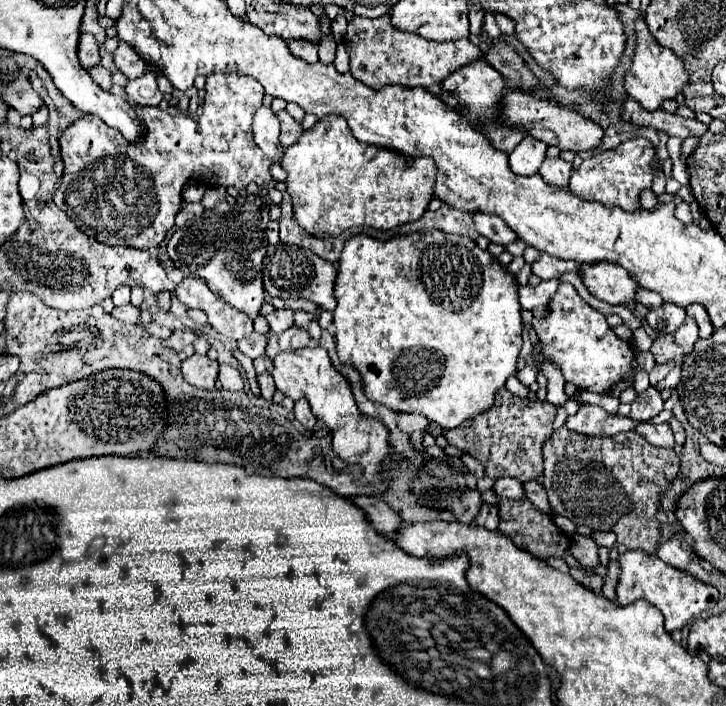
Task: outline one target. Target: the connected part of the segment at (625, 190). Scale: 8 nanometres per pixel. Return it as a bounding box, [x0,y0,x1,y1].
[568,137,658,211]

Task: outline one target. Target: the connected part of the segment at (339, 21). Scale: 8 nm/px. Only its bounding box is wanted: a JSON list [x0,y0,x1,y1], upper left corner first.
[332,16,347,42]

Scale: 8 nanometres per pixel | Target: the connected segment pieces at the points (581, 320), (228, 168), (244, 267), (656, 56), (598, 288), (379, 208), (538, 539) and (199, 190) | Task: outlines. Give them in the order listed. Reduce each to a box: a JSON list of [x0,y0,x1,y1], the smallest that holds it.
[[532,283,634,395],[54,73,272,249],[168,199,270,319],[624,17,688,111],[578,261,638,303],[280,117,436,237],[498,499,570,559],[184,183,206,201]]

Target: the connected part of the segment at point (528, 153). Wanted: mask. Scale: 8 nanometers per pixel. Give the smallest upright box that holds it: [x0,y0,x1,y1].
[510,135,546,175]

